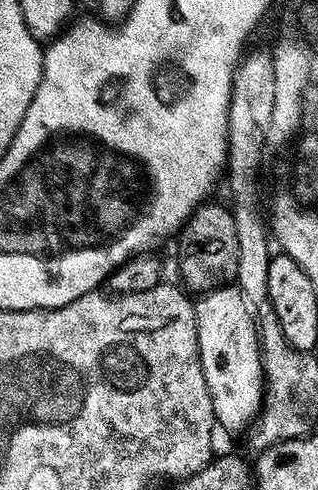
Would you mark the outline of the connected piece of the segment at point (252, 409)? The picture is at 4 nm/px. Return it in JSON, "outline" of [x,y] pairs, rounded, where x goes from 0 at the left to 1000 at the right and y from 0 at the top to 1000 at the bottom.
{"outline":[[[739,584],[645,596],[613,622],[635,763],[660,796],[679,863],[717,882],[764,884],[802,859],[830,812],[830,749],[818,743],[799,639]]]}

